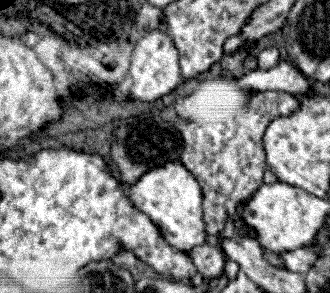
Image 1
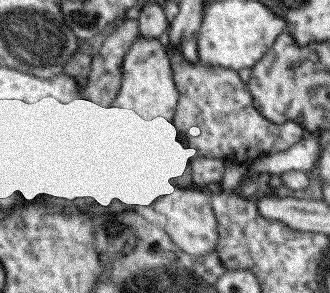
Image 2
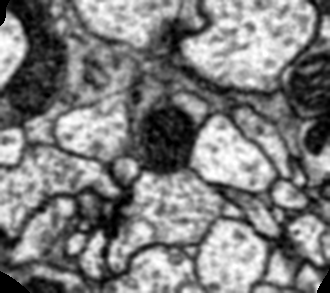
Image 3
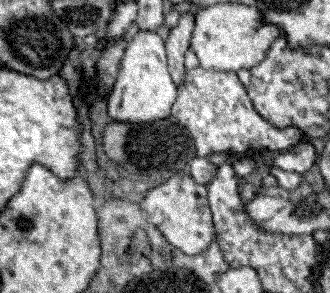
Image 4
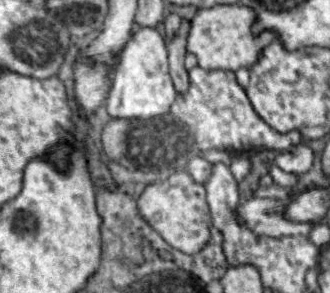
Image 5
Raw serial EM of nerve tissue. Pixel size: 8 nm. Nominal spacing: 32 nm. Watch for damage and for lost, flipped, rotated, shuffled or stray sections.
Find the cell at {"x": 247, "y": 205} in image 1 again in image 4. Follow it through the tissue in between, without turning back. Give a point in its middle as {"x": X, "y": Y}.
{"x": 227, "y": 36}

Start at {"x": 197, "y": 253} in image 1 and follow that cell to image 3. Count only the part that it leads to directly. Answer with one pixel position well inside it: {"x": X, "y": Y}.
{"x": 283, "y": 194}

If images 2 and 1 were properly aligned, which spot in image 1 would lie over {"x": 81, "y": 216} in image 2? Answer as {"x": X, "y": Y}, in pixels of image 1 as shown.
{"x": 58, "y": 122}

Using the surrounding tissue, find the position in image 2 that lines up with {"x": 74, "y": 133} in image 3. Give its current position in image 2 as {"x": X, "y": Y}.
{"x": 196, "y": 233}

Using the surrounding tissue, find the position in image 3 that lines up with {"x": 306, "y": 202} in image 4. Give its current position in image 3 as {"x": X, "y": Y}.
{"x": 50, "y": 245}

